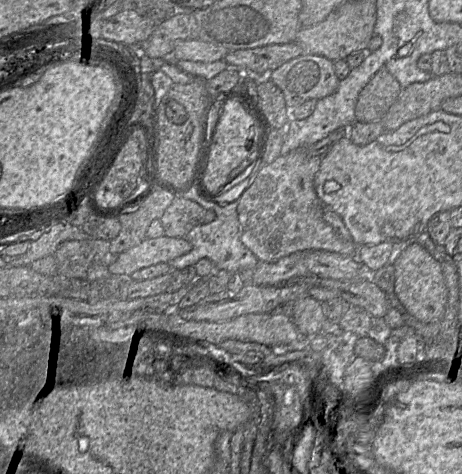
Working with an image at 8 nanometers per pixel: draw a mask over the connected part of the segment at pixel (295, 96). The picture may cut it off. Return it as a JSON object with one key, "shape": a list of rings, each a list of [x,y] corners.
{"shape":[[[318,55],[294,58],[269,73],[269,79],[282,91],[288,108],[331,95],[340,82],[334,62]]]}

